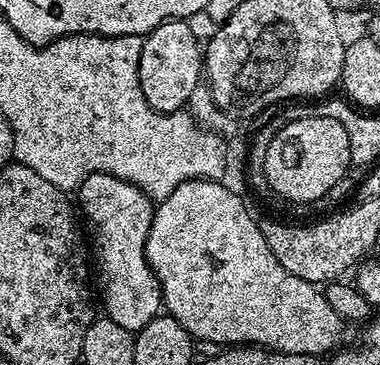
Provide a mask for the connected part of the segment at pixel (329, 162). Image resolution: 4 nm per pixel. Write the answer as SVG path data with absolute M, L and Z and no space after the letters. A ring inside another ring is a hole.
M312 112L309 118L296 118L273 133L266 148L264 180L269 191L272 189L278 197L288 202L316 202L326 197L352 169L350 136L346 136L346 128L342 128L338 120L330 120L330 116L318 116Z

